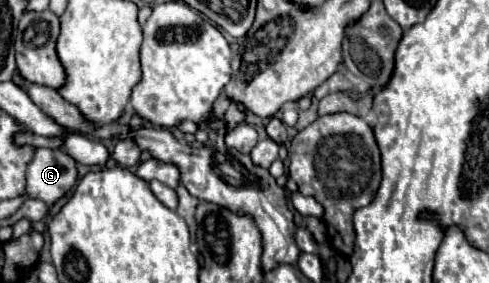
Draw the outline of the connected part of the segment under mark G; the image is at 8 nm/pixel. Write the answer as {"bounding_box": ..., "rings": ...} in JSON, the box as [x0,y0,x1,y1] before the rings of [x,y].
{"bounding_box":[27,149,77,205],"rings":[[[35,149],[27,165],[27,197],[37,197],[53,205],[77,183],[77,169],[73,157],[61,149]]]}

